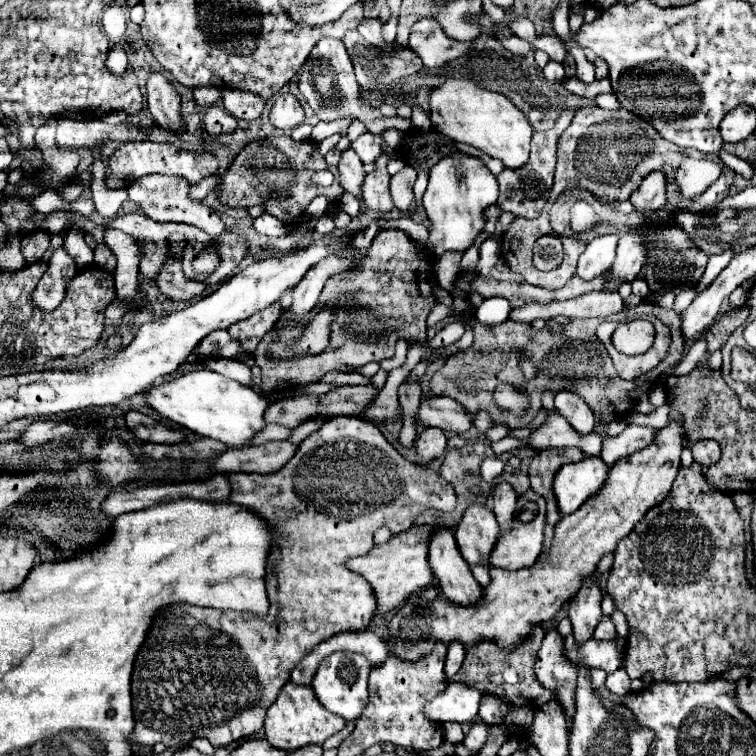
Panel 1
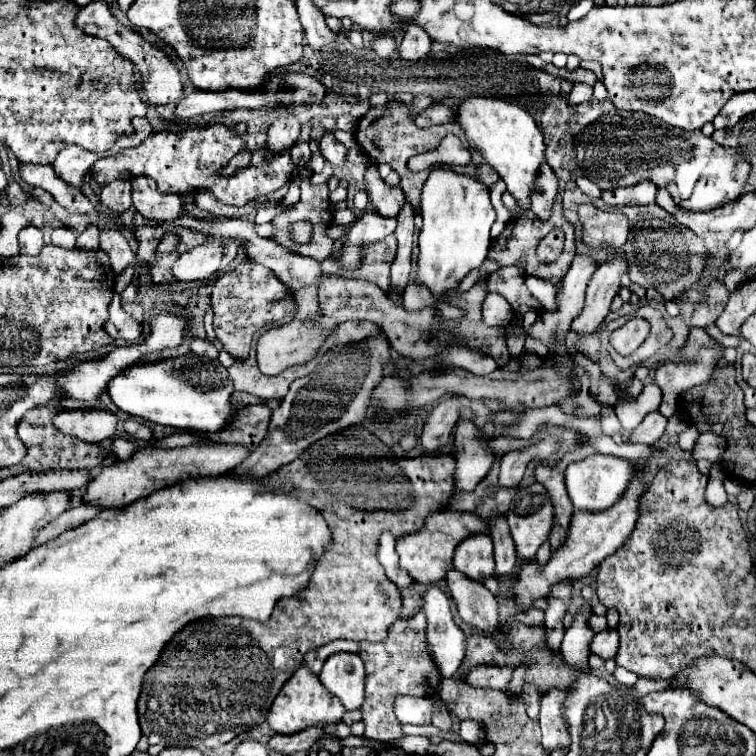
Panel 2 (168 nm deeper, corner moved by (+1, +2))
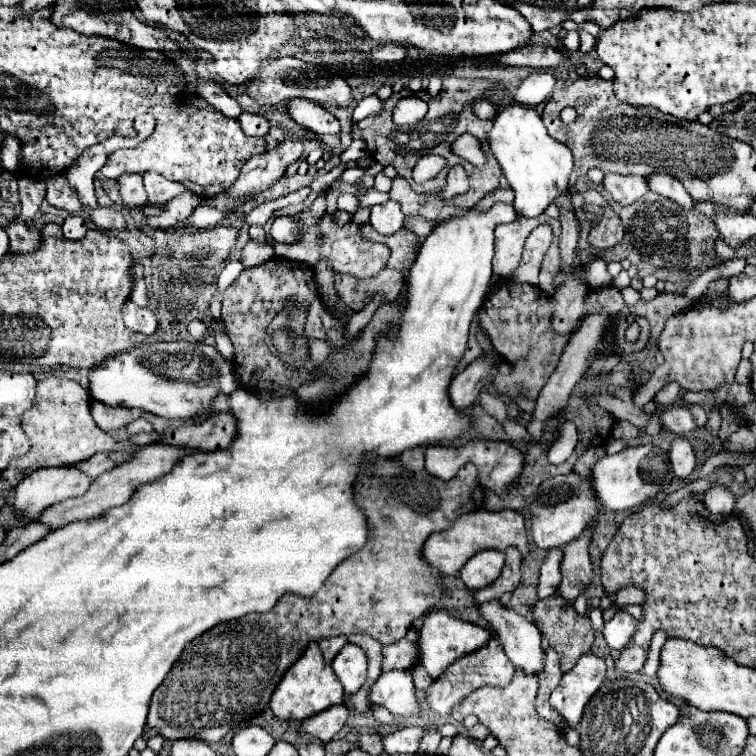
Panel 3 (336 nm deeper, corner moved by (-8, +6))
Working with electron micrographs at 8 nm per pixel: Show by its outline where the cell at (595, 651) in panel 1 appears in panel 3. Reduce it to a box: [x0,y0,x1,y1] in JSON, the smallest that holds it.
[602,610,638,650]

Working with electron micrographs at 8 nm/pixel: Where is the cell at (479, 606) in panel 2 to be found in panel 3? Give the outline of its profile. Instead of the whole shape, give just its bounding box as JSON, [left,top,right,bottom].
[478,600,546,674]

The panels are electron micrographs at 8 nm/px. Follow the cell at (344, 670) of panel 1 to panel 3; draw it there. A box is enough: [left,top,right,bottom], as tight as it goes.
[332,644,366,694]

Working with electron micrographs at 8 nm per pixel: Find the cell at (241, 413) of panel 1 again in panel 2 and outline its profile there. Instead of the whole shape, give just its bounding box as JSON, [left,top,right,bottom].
[107,354,235,432]

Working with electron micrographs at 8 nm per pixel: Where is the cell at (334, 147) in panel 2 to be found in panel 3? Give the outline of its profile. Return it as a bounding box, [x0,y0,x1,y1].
[288,98,340,134]

